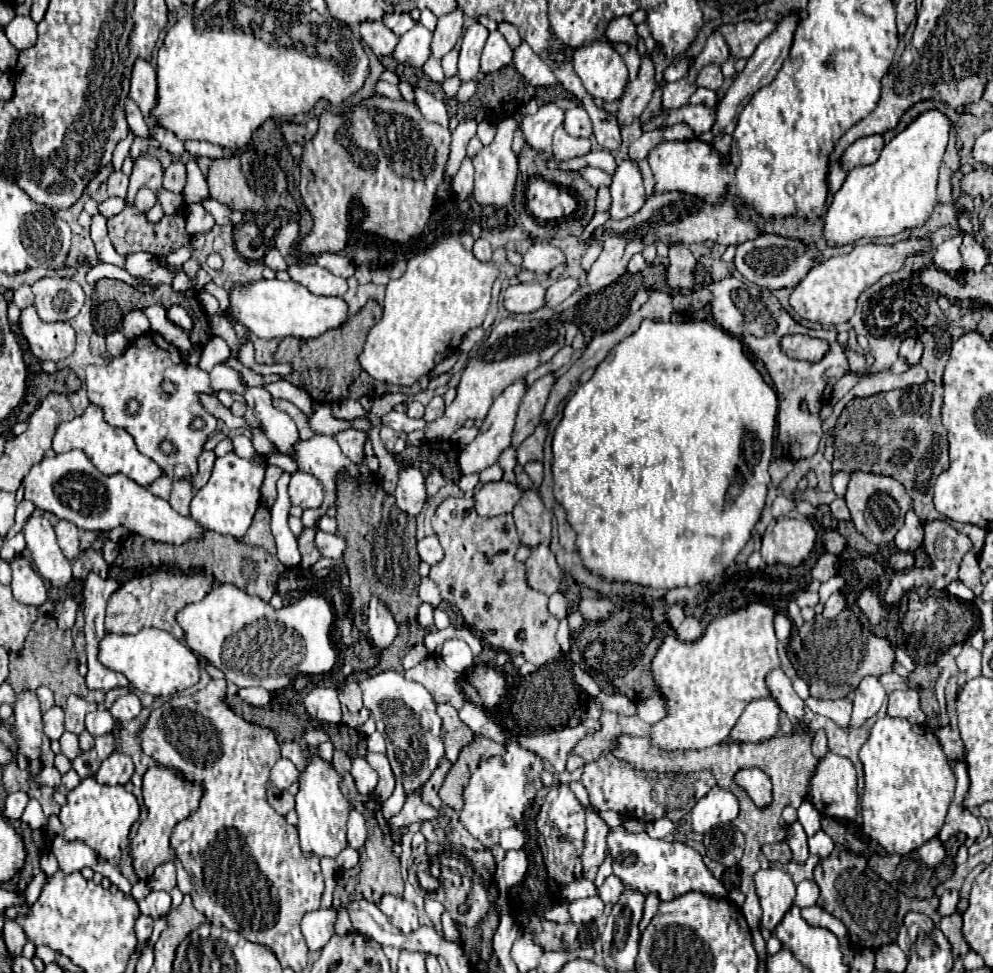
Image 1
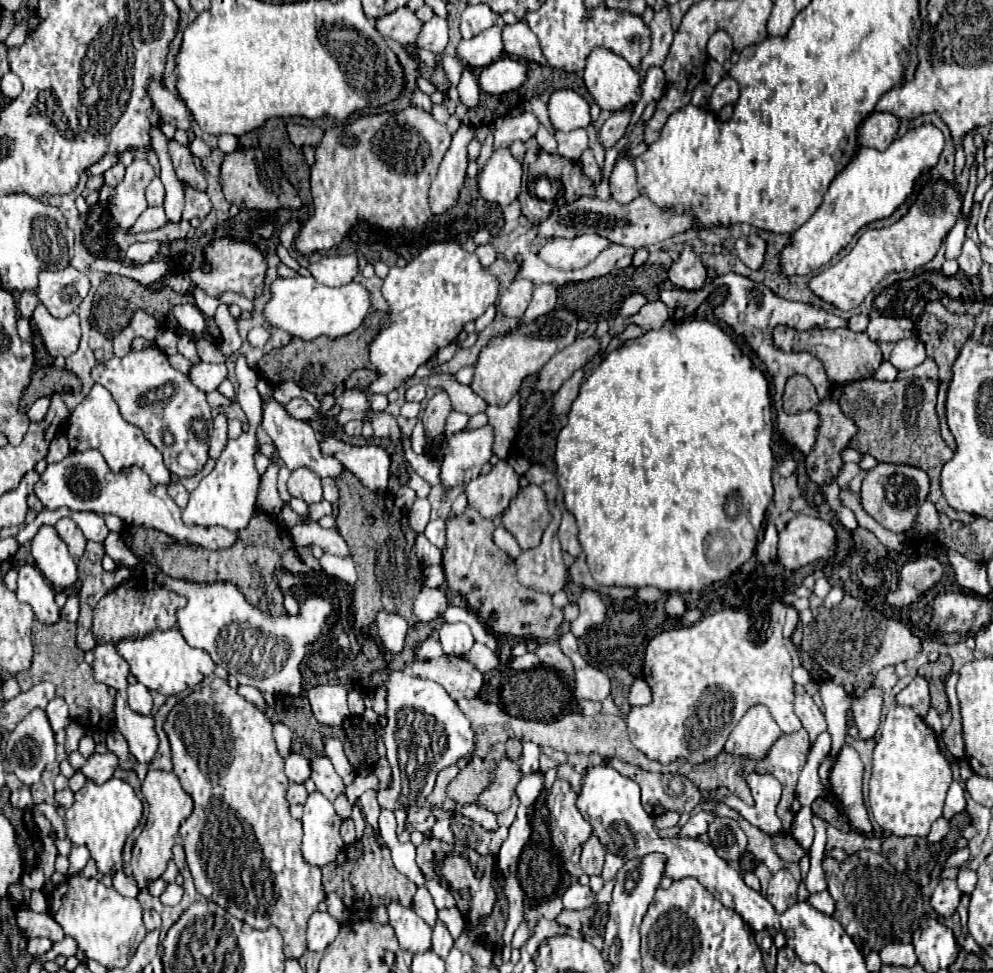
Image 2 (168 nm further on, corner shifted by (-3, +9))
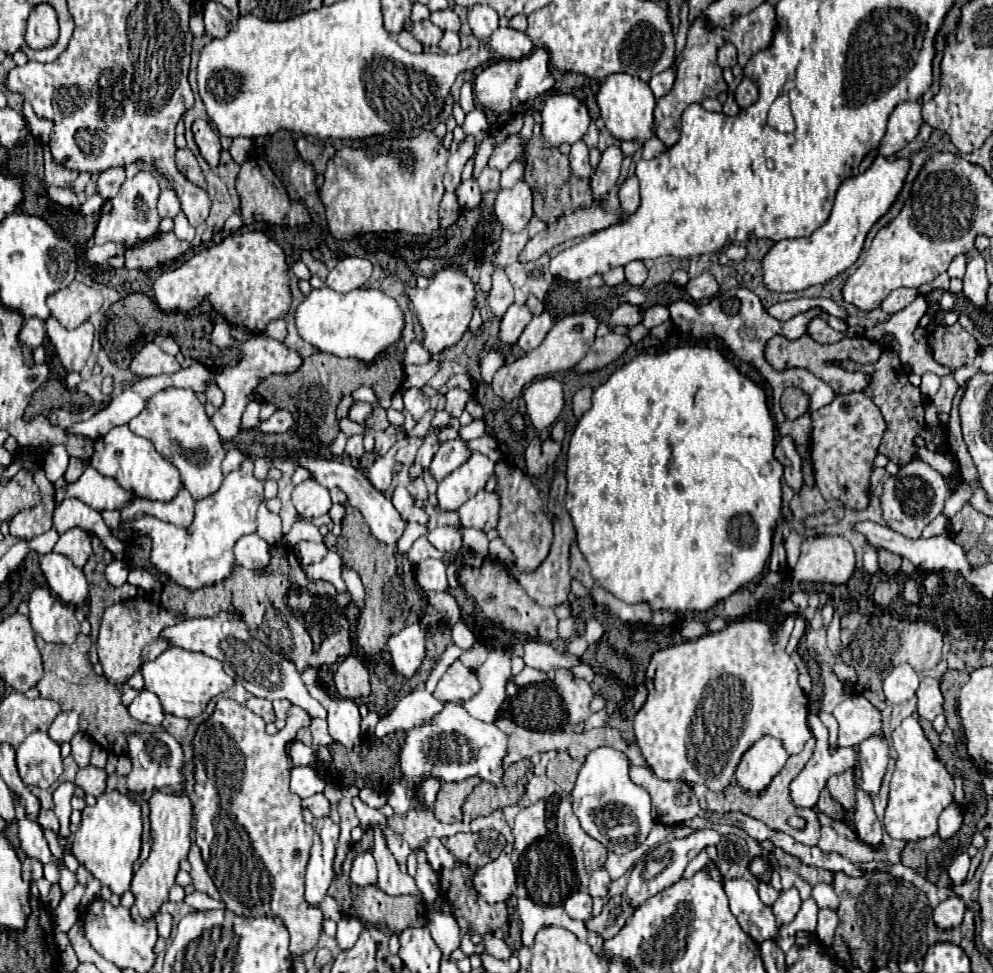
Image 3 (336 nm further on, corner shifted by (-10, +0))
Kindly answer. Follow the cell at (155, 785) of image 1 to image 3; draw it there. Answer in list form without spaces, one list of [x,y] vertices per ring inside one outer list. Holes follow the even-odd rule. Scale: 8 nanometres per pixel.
[[[154,791],[150,805],[150,837],[152,837],[152,851],[150,857],[140,865],[140,869],[132,877],[130,891],[136,897],[136,907],[142,919],[152,919],[160,905],[168,899],[168,891],[174,885],[178,863],[186,859],[190,851],[190,829],[192,829],[192,803],[186,795],[174,795],[164,791]]]

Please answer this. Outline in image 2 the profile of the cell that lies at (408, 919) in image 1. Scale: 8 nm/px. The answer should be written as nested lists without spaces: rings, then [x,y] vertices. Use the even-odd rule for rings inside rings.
[[[393,900],[387,906],[387,912],[389,912],[389,924],[395,930],[401,948],[413,954],[431,948],[431,928],[423,922],[423,918],[415,914],[411,906],[403,906],[399,904],[399,900]]]

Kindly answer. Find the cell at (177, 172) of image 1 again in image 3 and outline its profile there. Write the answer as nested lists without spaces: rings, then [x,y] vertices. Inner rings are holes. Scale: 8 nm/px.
[[[188,147],[176,151],[176,165],[178,165],[180,173],[182,173],[188,181],[192,181],[194,185],[206,189],[206,181],[204,181],[204,175],[202,175],[202,169],[200,169],[200,165],[198,165],[194,153],[192,153]]]

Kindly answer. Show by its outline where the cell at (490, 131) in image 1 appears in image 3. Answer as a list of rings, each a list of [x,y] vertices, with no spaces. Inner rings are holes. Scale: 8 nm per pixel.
[[[484,167],[484,171],[478,177],[478,185],[480,185],[482,191],[496,189],[498,187],[498,181],[500,181],[500,173],[496,169],[492,169],[492,167]]]

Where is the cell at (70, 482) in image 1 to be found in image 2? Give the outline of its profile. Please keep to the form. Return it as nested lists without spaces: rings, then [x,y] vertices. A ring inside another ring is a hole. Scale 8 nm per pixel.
[[[93,448],[83,452],[71,452],[61,462],[47,464],[45,472],[39,476],[39,482],[35,484],[35,494],[47,510],[57,510],[61,506],[67,506],[69,510],[75,510],[75,512],[115,514],[127,524],[155,528],[179,542],[197,544],[209,550],[229,548],[237,540],[235,532],[229,532],[221,526],[211,526],[211,528],[185,526],[181,520],[181,508],[169,498],[167,486],[151,484],[149,476],[137,466],[123,468],[121,472],[113,472],[105,464],[103,456]]]

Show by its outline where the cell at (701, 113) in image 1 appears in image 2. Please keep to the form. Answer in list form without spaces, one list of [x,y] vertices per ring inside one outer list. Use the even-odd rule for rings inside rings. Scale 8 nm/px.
[[[727,76],[727,78],[723,78],[723,80],[713,88],[713,94],[711,94],[711,98],[709,98],[707,110],[711,110],[711,112],[717,114],[723,106],[735,104],[737,98],[739,98],[739,84],[737,84],[731,76]]]

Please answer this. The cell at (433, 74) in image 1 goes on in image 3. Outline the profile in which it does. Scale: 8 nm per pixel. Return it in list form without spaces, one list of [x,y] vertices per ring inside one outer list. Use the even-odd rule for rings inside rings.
[[[402,29],[400,33],[398,33],[398,43],[400,43],[400,47],[404,47],[406,51],[412,51],[412,53],[420,53],[424,47],[414,39],[414,35],[410,33],[410,29]]]

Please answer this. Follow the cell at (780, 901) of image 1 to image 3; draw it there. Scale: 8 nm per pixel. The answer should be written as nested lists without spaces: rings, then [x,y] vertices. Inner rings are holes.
[[[794,887],[788,889],[788,891],[782,891],[780,897],[776,899],[776,903],[772,905],[772,913],[776,917],[776,923],[778,925],[790,923],[796,917],[800,905],[802,905],[802,899],[800,899],[800,895]]]

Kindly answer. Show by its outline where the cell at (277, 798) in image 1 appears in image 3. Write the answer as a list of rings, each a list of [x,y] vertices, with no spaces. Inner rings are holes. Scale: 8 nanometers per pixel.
[[[316,793],[302,801],[302,807],[308,807],[314,817],[328,817],[330,815],[330,801],[324,797],[324,793]]]

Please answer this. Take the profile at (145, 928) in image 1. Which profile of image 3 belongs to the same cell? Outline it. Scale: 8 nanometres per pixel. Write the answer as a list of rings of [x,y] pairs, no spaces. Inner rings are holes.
[[[158,913],[154,919],[156,919],[156,923],[158,923],[158,935],[168,939],[168,937],[170,937],[170,931],[172,931],[172,923],[174,923],[172,915],[170,915],[170,913]]]

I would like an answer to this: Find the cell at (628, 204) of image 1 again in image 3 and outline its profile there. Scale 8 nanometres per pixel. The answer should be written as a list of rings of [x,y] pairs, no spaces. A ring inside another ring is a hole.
[[[628,177],[620,185],[620,203],[622,203],[622,211],[626,215],[632,215],[638,209],[640,193],[638,193],[638,179],[636,177]]]

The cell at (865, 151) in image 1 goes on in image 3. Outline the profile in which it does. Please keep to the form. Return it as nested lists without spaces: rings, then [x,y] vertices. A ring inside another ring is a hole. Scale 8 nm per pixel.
[[[906,101],[894,109],[888,119],[888,131],[880,143],[880,155],[888,157],[904,149],[922,127],[922,105],[920,101]]]

